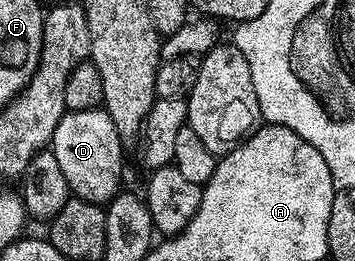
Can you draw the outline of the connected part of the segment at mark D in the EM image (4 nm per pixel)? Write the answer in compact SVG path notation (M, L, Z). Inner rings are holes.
M104 108L66 112L51 142L51 151L55 159L59 159L70 194L76 200L90 201L102 207L108 206L123 189L121 172L125 169L125 153L121 148L123 142L119 131Z

